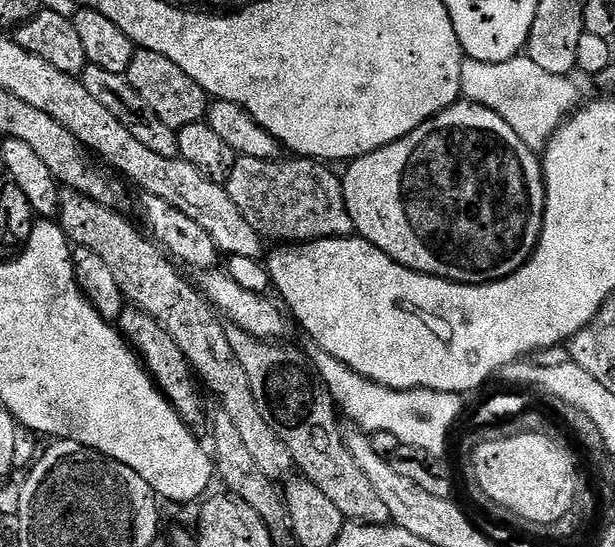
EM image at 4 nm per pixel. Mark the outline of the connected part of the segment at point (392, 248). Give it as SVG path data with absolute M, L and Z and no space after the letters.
M456 102L449 105L443 112L429 118L417 130L405 134L397 142L384 148L373 150L364 156L350 161L346 165L347 173L342 173L345 206L349 210L349 218L353 218L355 232L366 243L377 246L389 258L393 258L401 266L411 268L414 272L423 272L426 276L439 276L443 280L453 280L457 284L491 284L495 280L513 274L535 252L537 242L541 238L543 229L543 215L545 214L545 182L543 181L543 165L540 157L521 138L501 114L489 110L480 104L470 102Z

